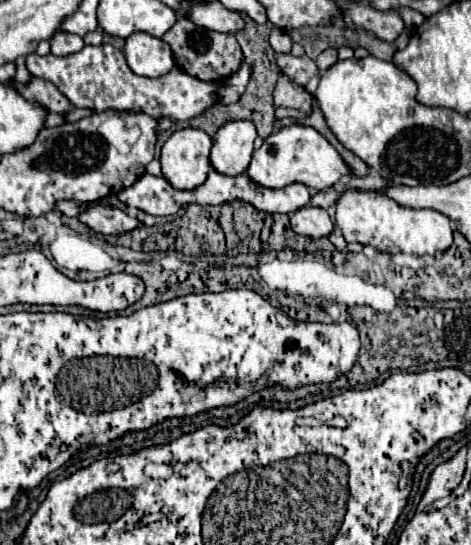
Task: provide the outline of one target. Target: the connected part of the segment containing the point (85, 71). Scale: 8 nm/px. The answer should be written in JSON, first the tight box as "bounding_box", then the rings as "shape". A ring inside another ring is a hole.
{"bounding_box":[26,44,228,120],"shape":[[[102,44],[102,46],[84,46],[80,52],[76,54],[70,54],[70,56],[54,56],[54,54],[48,54],[48,56],[38,56],[38,54],[28,54],[26,56],[26,66],[28,66],[28,72],[32,76],[40,76],[44,80],[50,80],[58,86],[58,90],[76,106],[76,108],[96,108],[96,112],[104,112],[104,110],[128,110],[128,112],[146,112],[154,118],[160,118],[160,116],[166,116],[170,120],[192,120],[196,116],[202,116],[206,114],[210,108],[214,108],[218,104],[218,100],[222,98],[220,94],[220,88],[228,82],[226,80],[220,80],[220,82],[204,82],[204,80],[196,80],[194,76],[188,76],[184,70],[180,68],[172,68],[166,76],[160,76],[160,78],[144,78],[144,76],[136,76],[128,64],[126,64],[126,58],[124,54],[110,46],[110,44]]]}

